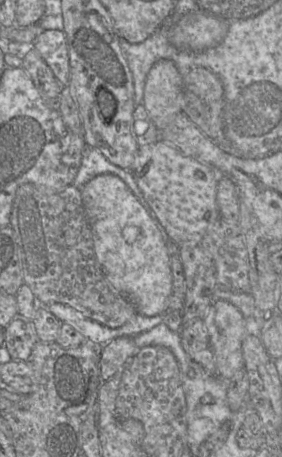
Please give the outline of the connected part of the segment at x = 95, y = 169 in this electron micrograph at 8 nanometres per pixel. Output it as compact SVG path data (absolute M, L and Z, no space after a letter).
M86 146L82 153L79 170L73 180L72 185L81 189L91 179L101 174L112 174L123 180L145 208L147 213L151 216L152 220L160 230L166 244L173 241L173 239L166 232L166 229L158 220L152 208L144 199L144 196L139 189L132 172L112 164L101 154L99 150Z

